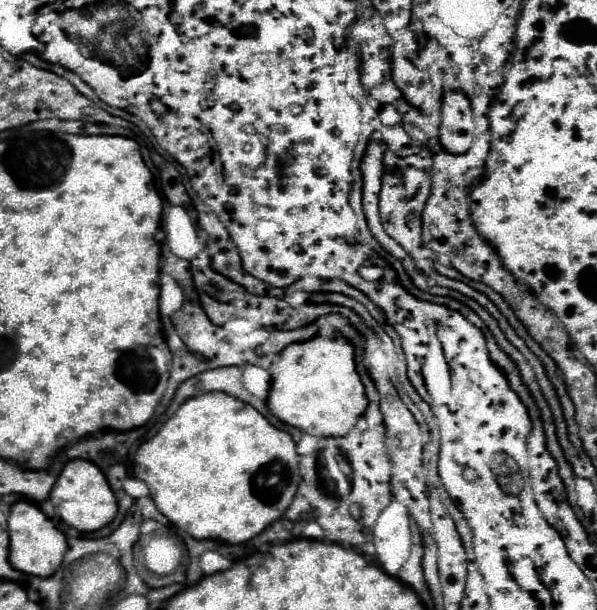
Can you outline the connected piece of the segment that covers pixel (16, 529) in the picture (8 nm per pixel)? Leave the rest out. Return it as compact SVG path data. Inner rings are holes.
M16 502L8 514L8 532L10 532L10 552L8 562L32 576L52 576L64 562L66 554L66 536L60 530L58 522L48 518L40 508L30 502Z

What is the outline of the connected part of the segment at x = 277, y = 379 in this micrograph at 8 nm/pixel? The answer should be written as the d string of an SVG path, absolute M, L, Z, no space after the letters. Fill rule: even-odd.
M320 330L314 338L306 342L294 342L288 344L270 366L272 372L272 392L267 399L269 412L294 426L302 432L308 432L312 436L342 436L346 434L358 418L364 414L368 406L368 398L364 394L364 386L360 382L360 376L354 366L354 346L336 330Z

